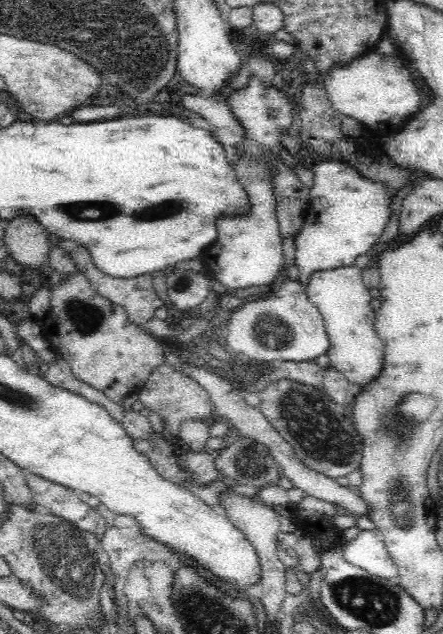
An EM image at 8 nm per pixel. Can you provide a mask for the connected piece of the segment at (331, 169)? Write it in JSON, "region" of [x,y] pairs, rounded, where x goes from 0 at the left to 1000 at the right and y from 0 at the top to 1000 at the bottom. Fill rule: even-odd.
{"region":[[[774,252],[727,254],[704,265],[709,289],[700,297],[698,325],[686,336],[686,356],[666,375],[666,418],[675,426],[675,448],[695,451],[707,429],[747,426],[765,420],[792,420],[801,407],[847,388],[851,375],[867,363],[885,341],[880,319],[887,308],[874,303],[865,289],[840,287],[817,278],[804,265]]]}

